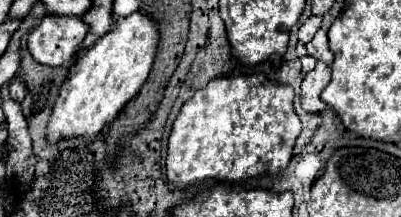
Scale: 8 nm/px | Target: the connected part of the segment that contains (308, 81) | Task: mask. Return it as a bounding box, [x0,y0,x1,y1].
[302,62,330,112]

